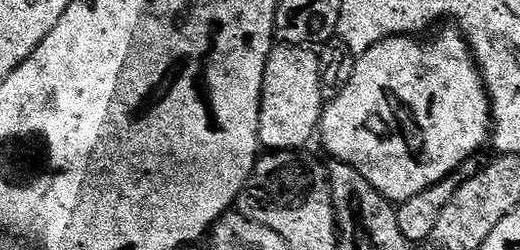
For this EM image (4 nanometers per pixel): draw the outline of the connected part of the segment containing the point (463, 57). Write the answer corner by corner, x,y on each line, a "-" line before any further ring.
448,25
441,31
441,35
434,37
430,43
421,44
417,37
409,35
394,35
392,38
379,41
374,47
369,47
367,53
356,56
357,64
351,73
351,81
334,99
324,104
321,112
319,140
327,150
333,154
332,158
338,163
351,165
382,197
390,201
402,201
423,193
429,186
435,185
443,178
447,178
461,162
467,161
480,152
491,139
493,126
493,105
485,83
481,80
481,70
477,68
477,61
473,58
473,50
469,48
469,40
461,34
456,26

